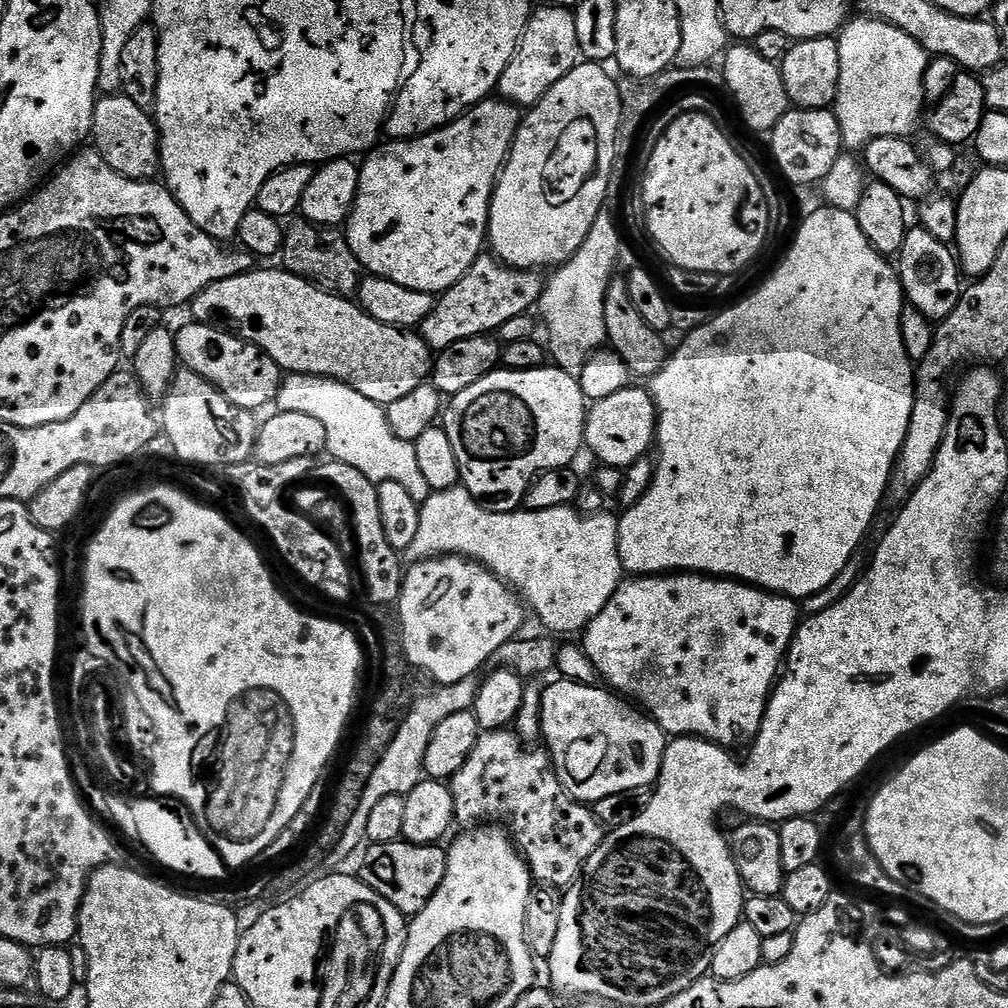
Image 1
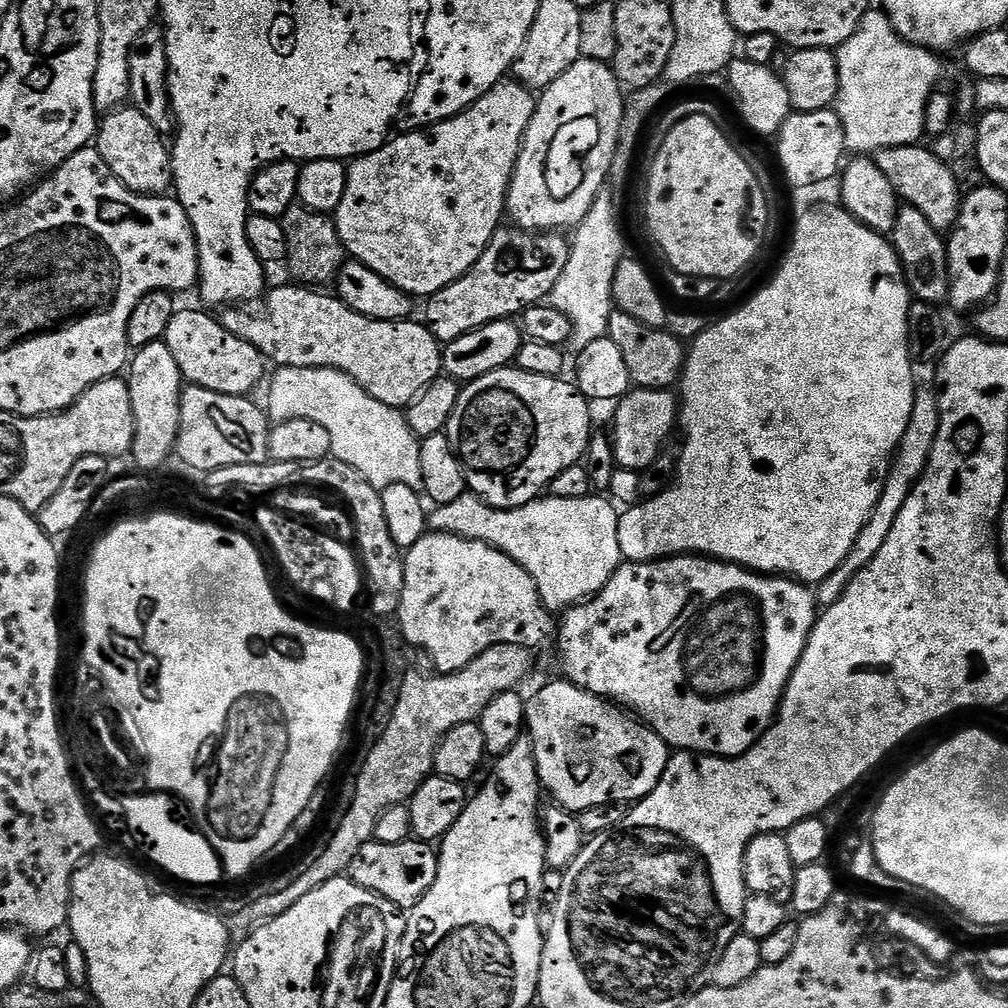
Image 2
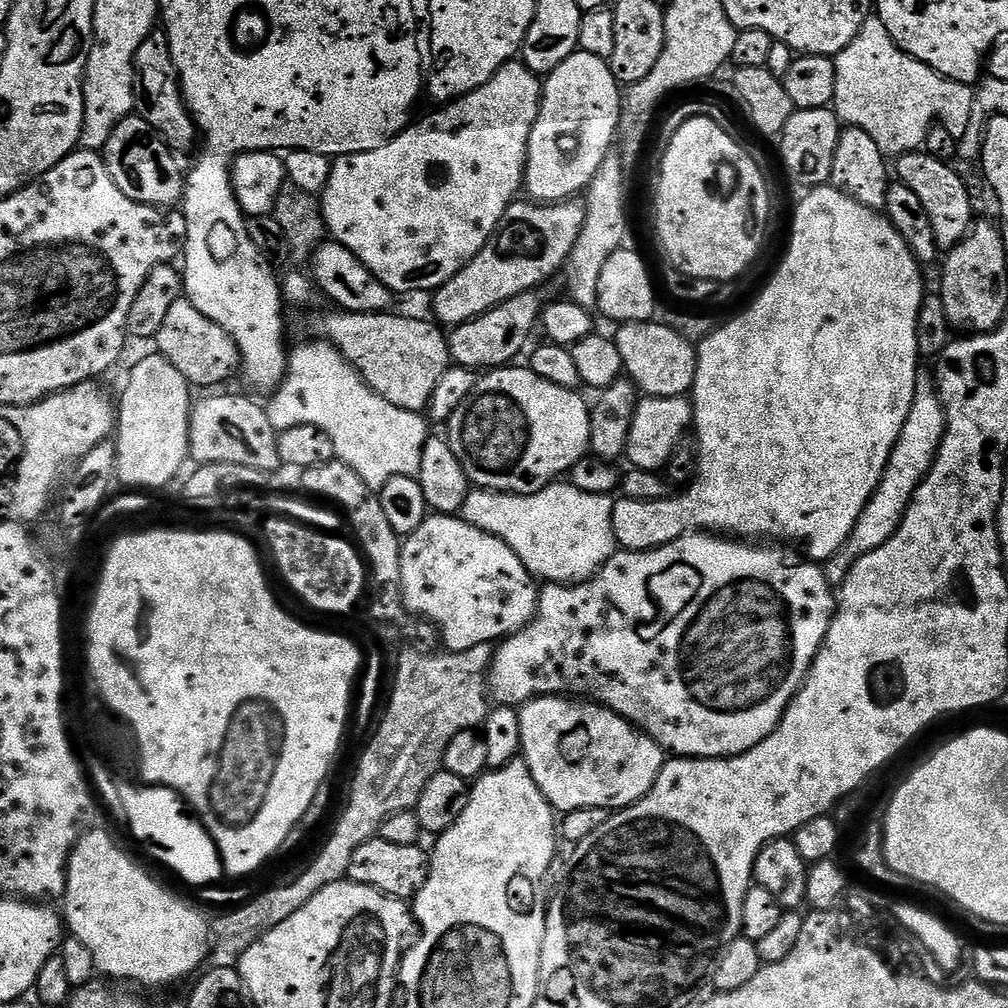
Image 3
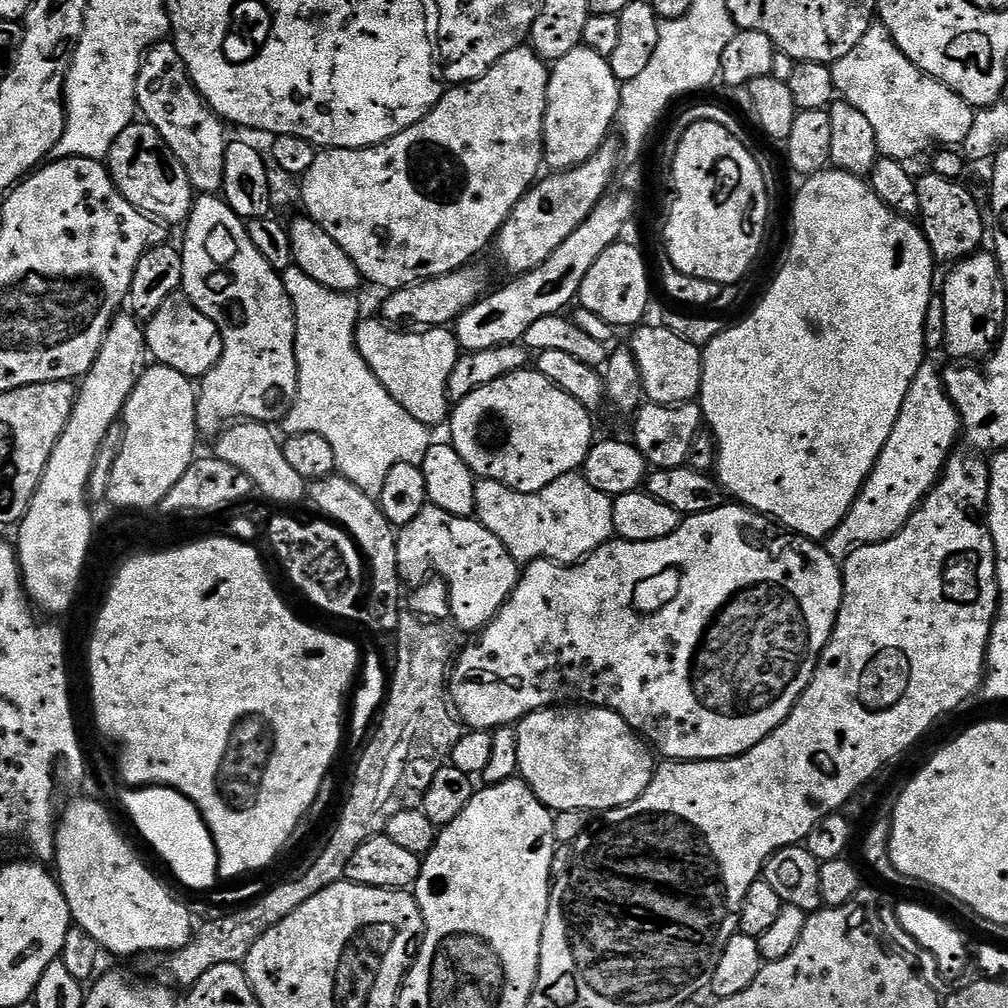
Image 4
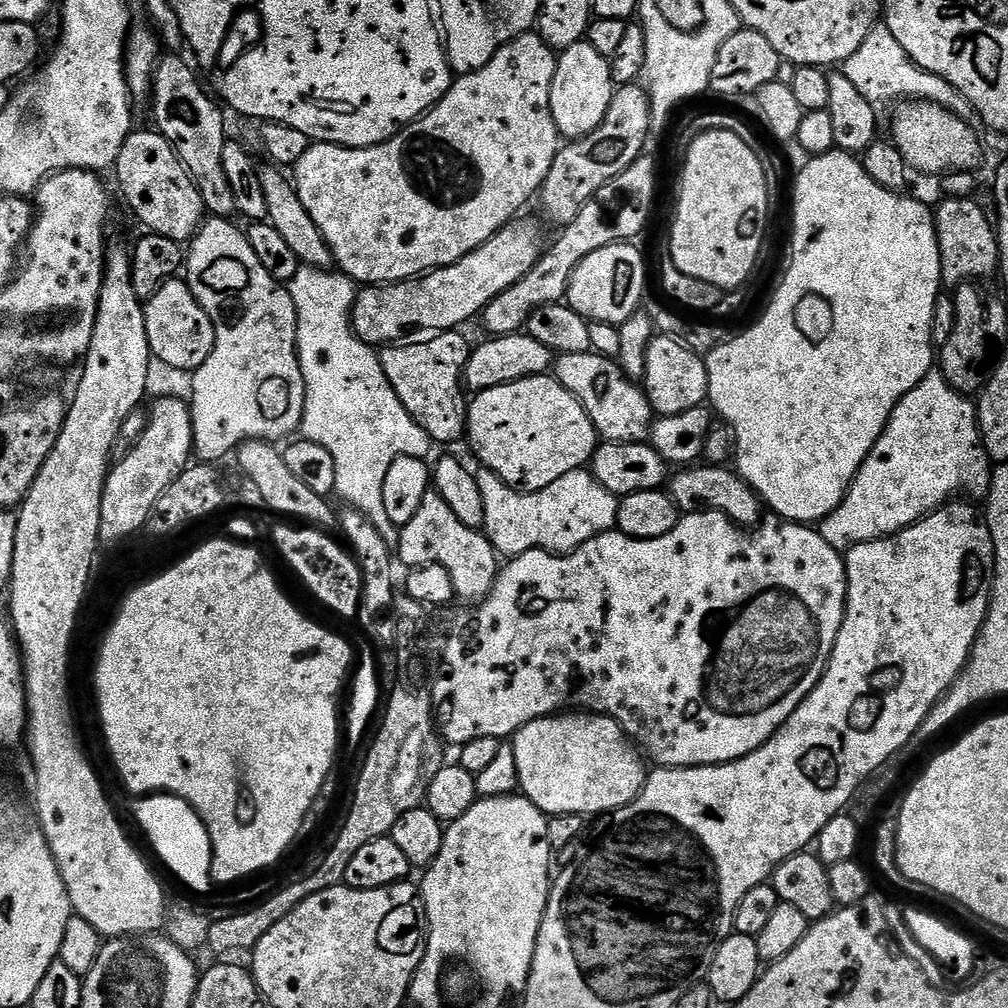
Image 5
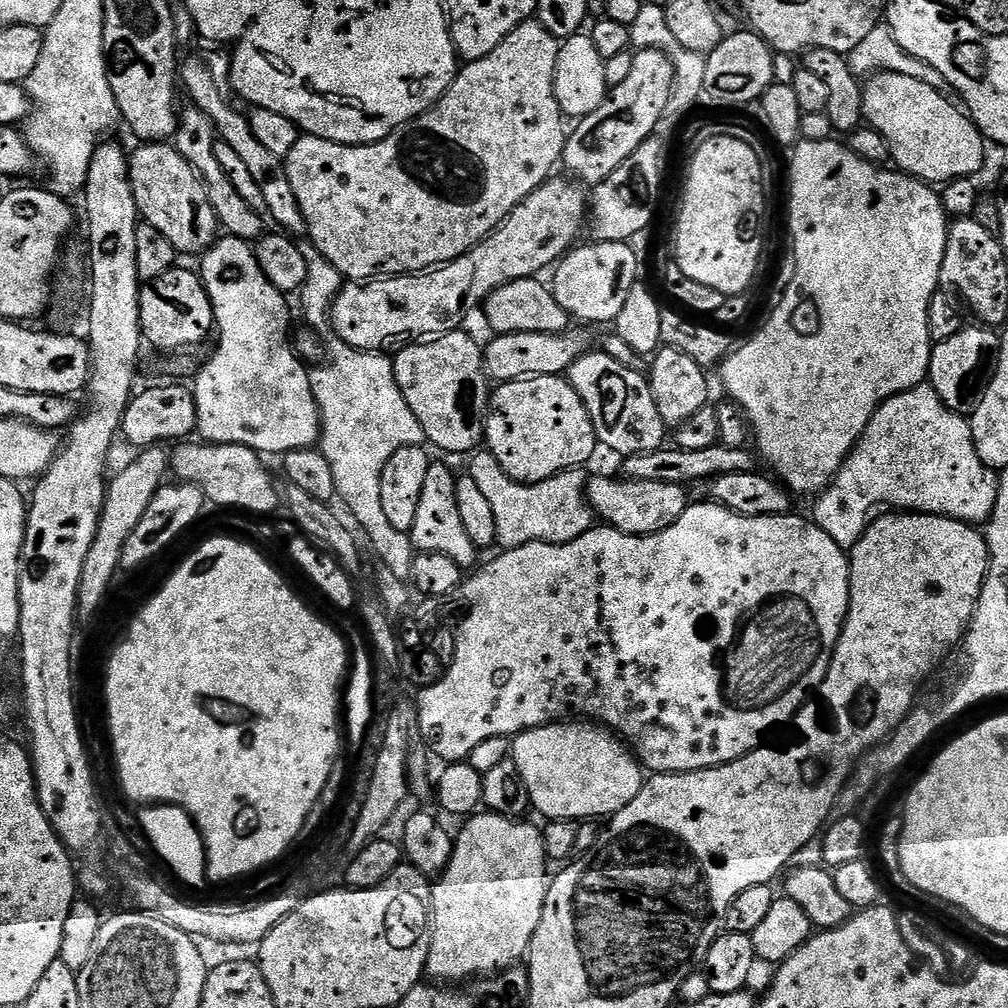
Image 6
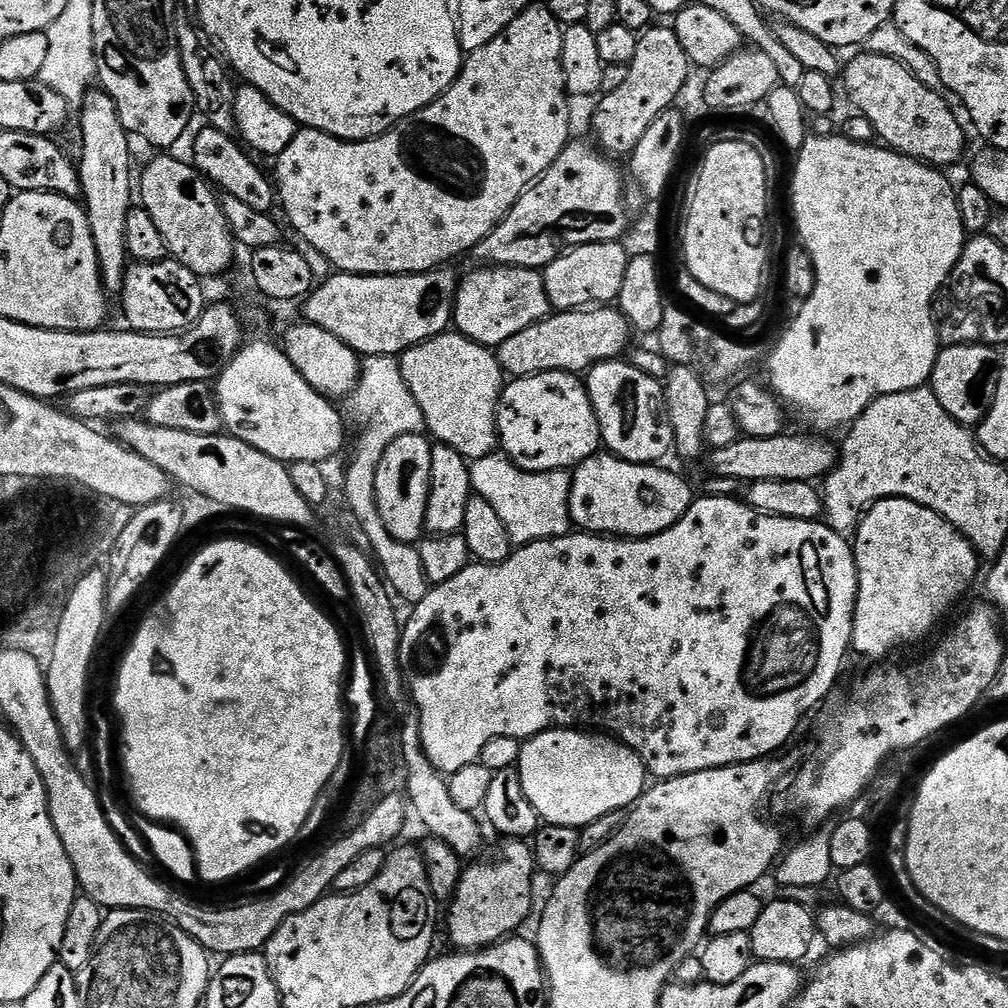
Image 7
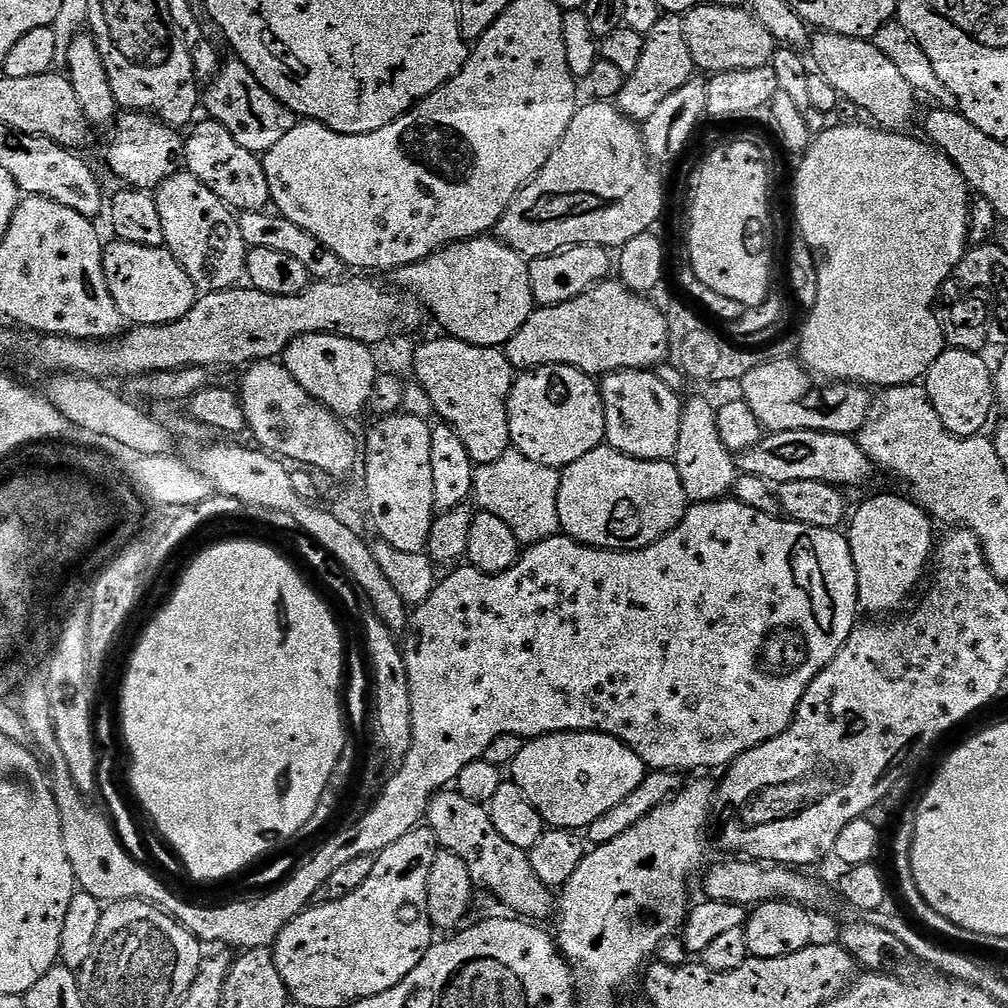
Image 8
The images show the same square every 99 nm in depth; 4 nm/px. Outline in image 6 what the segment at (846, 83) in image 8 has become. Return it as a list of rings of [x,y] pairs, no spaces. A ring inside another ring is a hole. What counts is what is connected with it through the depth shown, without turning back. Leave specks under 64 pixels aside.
[[[877,72],[867,77],[864,120],[890,146],[890,160],[905,176],[943,186],[950,180],[975,177],[984,168],[986,141],[972,117],[955,108],[945,93],[906,74]]]

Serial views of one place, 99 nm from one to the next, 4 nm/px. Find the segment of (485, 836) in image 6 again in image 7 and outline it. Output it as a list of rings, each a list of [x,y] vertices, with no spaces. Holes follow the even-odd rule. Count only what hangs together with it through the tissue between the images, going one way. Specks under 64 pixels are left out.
[[[512,838],[500,852],[497,864],[476,864],[473,868],[463,869],[456,887],[456,895],[450,901],[452,909],[448,912],[448,936],[455,947],[460,950],[479,950],[489,944],[499,944],[501,940],[511,937],[515,928],[524,924],[524,919],[532,912],[532,872],[537,871],[536,857],[523,839]]]

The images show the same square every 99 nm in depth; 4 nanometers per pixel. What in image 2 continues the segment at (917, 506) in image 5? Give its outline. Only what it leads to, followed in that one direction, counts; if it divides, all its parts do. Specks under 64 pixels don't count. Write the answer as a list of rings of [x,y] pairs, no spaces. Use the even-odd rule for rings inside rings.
[[[920,386],[916,389],[914,410],[910,414],[906,434],[902,434],[900,447],[896,449],[892,457],[892,467],[888,469],[888,477],[884,483],[882,494],[870,514],[866,526],[862,526],[850,554],[846,554],[846,558],[842,558],[842,563],[838,566],[838,570],[834,570],[834,574],[830,574],[821,584],[815,585],[816,603],[821,609],[834,606],[834,602],[838,602],[838,598],[842,598],[842,594],[846,594],[846,586],[850,586],[854,577],[872,561],[874,554],[878,554],[878,550],[882,550],[886,537],[894,526],[894,521],[898,519],[898,513],[901,512],[902,506],[906,506],[906,498],[910,498],[913,486],[918,483],[921,474],[926,470],[930,450],[934,450],[934,438],[938,438],[938,426],[940,425],[940,402],[937,393],[931,387],[929,388]]]

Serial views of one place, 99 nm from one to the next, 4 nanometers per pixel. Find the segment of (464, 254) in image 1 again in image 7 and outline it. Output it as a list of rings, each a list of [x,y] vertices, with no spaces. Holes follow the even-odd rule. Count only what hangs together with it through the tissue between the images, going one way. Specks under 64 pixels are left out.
[[[533,2],[526,10],[522,10],[522,14],[518,14],[518,18],[514,18],[514,22],[510,22],[510,26],[506,26],[503,36],[494,38],[490,42],[486,42],[486,46],[482,46],[478,50],[467,53],[464,63],[460,65],[456,81],[451,84],[446,91],[438,97],[434,102],[430,102],[430,106],[426,106],[422,110],[418,110],[413,116],[408,116],[392,128],[388,132],[383,132],[381,136],[376,136],[373,140],[340,140],[336,136],[331,136],[325,132],[319,132],[313,128],[304,128],[297,131],[294,142],[290,142],[290,146],[286,146],[286,150],[282,150],[280,156],[275,157],[276,176],[274,172],[274,187],[278,197],[279,207],[284,207],[284,212],[288,215],[288,220],[292,223],[292,232],[295,235],[306,238],[306,242],[310,242],[310,246],[314,246],[314,250],[318,250],[326,259],[333,269],[341,272],[352,272],[355,276],[415,276],[417,272],[431,272],[439,269],[447,260],[452,260],[455,256],[460,256],[463,252],[471,253],[477,244],[480,244],[485,238],[500,225],[500,221],[504,219],[505,214],[509,212],[518,202],[518,198],[522,193],[527,192],[529,187],[536,183],[543,176],[544,172],[558,158],[558,154],[562,154],[562,150],[570,142],[568,136],[568,127],[572,124],[572,116],[568,113],[568,103],[570,97],[568,89],[564,87],[564,71],[562,70],[562,42],[564,41],[564,28],[559,20],[554,18],[554,14],[543,3]]]

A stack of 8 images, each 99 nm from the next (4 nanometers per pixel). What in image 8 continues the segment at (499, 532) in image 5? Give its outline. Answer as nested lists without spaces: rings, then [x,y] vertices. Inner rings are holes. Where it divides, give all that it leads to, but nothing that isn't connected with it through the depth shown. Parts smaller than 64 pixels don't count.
[[[515,450],[502,454],[502,458],[498,458],[498,462],[479,465],[472,474],[472,496],[475,507],[481,512],[489,512],[502,518],[502,522],[506,522],[506,526],[510,526],[510,530],[514,530],[514,534],[524,546],[548,540],[561,531],[560,519],[558,518],[559,485],[560,472],[557,469],[542,466],[538,462],[530,462],[530,458],[526,458]]]

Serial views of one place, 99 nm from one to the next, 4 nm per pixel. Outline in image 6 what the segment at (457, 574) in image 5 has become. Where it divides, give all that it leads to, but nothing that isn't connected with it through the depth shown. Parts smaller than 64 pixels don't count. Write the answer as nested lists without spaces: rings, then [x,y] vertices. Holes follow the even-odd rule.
[[[429,463],[426,470],[426,482],[422,482],[422,498],[418,498],[418,511],[411,530],[412,547],[417,552],[430,554],[446,554],[454,563],[467,566],[477,563],[478,549],[466,534],[466,526],[462,526],[462,514],[458,514],[458,498],[456,497],[457,473],[452,473],[444,464]]]

